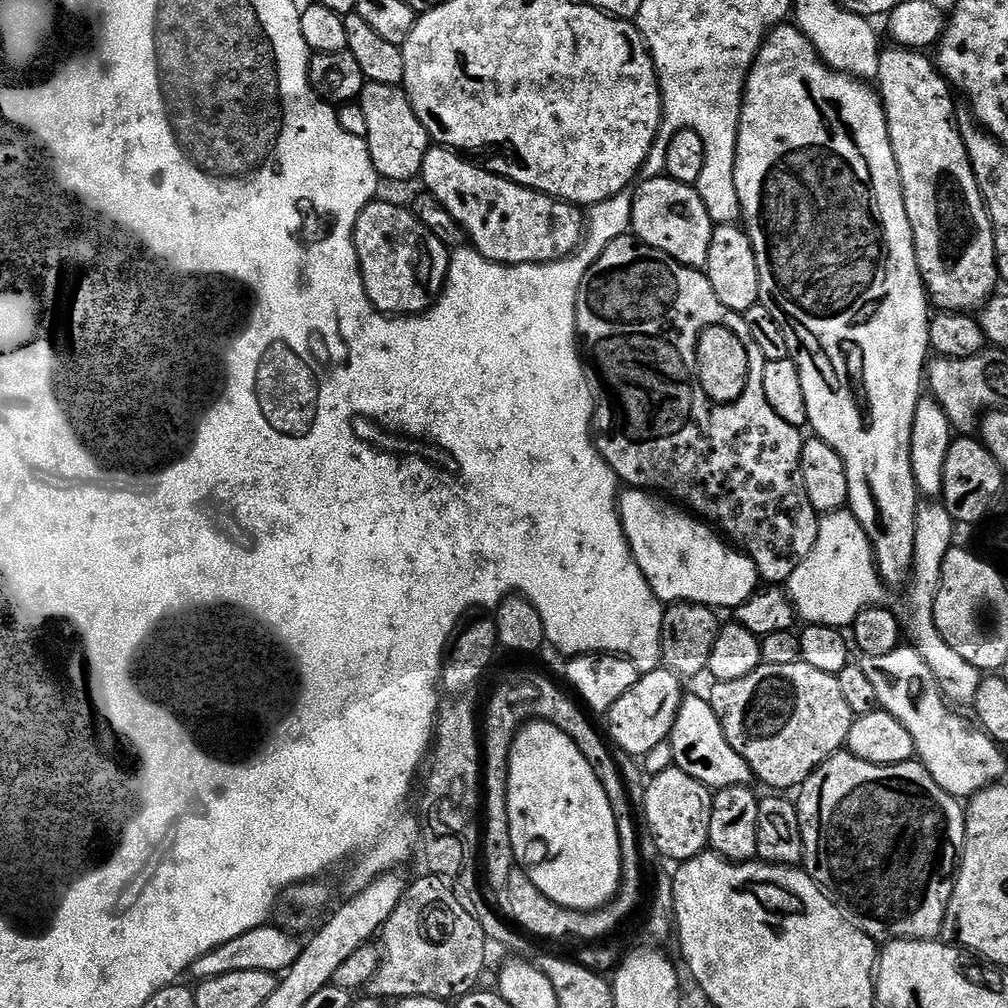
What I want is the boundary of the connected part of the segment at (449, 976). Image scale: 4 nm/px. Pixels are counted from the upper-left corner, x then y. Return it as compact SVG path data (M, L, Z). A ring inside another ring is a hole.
M443 878L431 879L420 880L413 888L411 885L409 896L382 929L383 964L370 985L377 997L389 996L389 1001L392 1002L419 996L456 1002L479 985L476 983L484 972L484 963L488 960L488 948L490 949L488 936L480 925L480 916L473 909L472 913L467 908L469 905L449 881Z

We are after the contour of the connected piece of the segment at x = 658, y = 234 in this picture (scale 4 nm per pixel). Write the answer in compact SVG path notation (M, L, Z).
M667 174L643 182L645 184L634 192L636 201L631 231L636 239L654 250L662 250L662 254L670 254L670 258L682 262L687 268L707 269L714 225L695 187L671 180Z

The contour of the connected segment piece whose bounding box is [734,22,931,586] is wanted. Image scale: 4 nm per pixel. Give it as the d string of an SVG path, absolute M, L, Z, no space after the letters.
M795 23L777 24L764 39L763 46L748 73L748 85L740 106L740 133L736 143L736 165L734 166L734 186L738 186L738 202L743 227L758 258L760 271L760 303L774 314L778 326L786 334L788 351L795 360L800 377L802 392L806 394L808 424L815 435L827 442L842 458L849 478L849 498L851 512L866 530L876 553L876 566L880 579L885 585L904 584L914 572L918 560L916 534L918 531L918 489L912 469L912 427L914 410L922 395L922 385L926 380L926 365L930 360L931 330L929 328L930 297L924 286L924 279L916 261L914 234L910 218L906 214L906 202L902 194L900 167L894 158L894 146L890 146L888 119L880 93L871 83L857 78L848 72L838 72L825 64L816 53L816 47L806 38L806 34Z

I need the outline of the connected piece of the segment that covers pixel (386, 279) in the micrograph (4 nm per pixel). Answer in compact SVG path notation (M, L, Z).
M376 202L371 205L370 212L365 213L362 221L356 228L356 253L361 260L360 273L364 276L364 285L368 291L368 296L372 300L373 306L385 314L399 314L400 316L411 316L428 311L437 300L440 299L448 282L450 271L450 248L449 245L443 244L419 218L416 217L415 211L399 208L396 204L380 204Z

